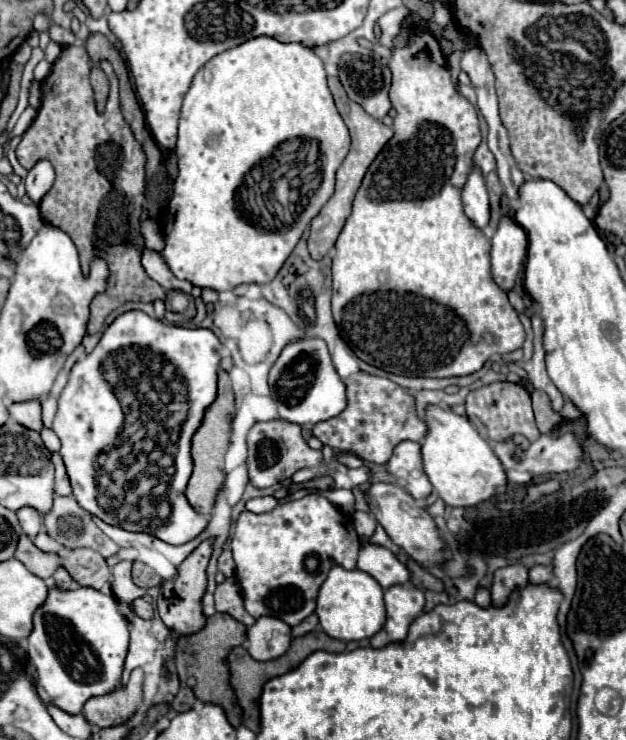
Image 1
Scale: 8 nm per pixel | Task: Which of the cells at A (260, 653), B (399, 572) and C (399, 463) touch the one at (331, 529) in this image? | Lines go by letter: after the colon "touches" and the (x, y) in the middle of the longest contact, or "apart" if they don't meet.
A: touches (276, 618)
B: touches (357, 554)
C: apart

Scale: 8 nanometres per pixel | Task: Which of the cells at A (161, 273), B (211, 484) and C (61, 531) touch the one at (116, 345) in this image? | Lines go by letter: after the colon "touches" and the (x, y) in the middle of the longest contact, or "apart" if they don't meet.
A: apart
B: touches (190, 449)
C: touches (80, 505)

